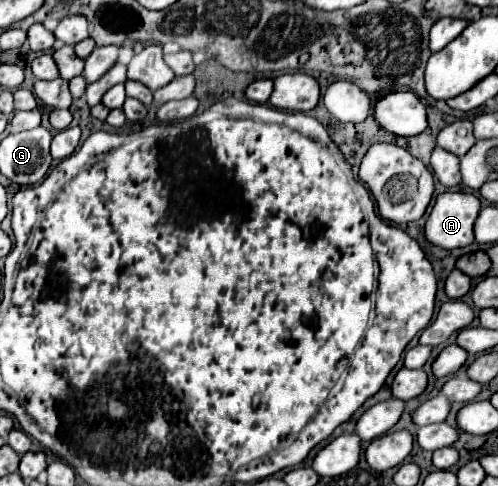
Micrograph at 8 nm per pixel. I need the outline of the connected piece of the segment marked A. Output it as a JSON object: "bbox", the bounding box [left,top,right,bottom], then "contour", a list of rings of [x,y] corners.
{"bbox":[426,192,480,250],"contour":[[[466,192],[438,194],[426,222],[426,238],[434,246],[452,250],[474,242],[474,220],[480,212],[480,200]]]}

